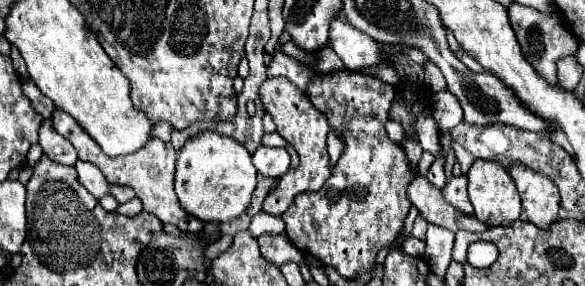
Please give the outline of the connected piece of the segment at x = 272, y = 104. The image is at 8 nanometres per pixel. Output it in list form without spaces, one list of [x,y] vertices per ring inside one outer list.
[[[271,77],[265,79],[265,83],[259,89],[259,97],[263,101],[263,107],[267,109],[267,113],[273,117],[275,125],[277,125],[277,133],[281,137],[285,137],[299,153],[299,167],[290,168],[287,173],[281,177],[281,183],[277,189],[273,189],[265,201],[261,211],[269,213],[269,215],[283,215],[285,209],[293,203],[293,199],[299,193],[305,191],[317,191],[323,187],[323,183],[327,181],[331,169],[329,169],[329,155],[327,155],[327,133],[329,133],[329,123],[325,113],[321,113],[319,109],[315,109],[311,105],[311,101],[307,99],[307,95],[303,91],[299,91],[289,79],[285,77]]]

